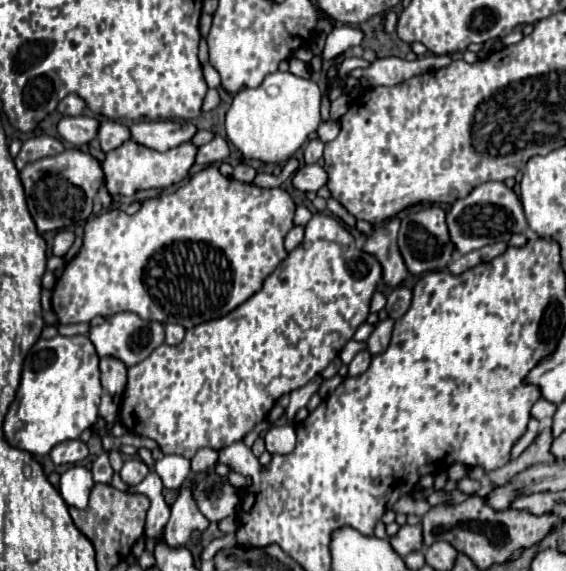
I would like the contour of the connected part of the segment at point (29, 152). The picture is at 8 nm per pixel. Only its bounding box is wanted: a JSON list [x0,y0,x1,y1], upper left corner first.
[16,136,64,168]

